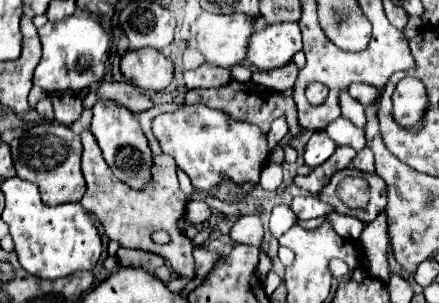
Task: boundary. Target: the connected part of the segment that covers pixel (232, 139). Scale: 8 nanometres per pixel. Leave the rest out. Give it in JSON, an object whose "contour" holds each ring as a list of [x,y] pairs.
{"contour":[[[202,104],[182,106],[172,114],[158,114],[152,120],[152,132],[158,138],[162,152],[172,156],[176,164],[190,176],[192,186],[210,190],[222,182],[220,174],[226,174],[234,184],[252,180],[258,182],[260,170],[266,164],[268,148],[266,136],[248,122],[236,122],[222,110],[212,110]]]}

